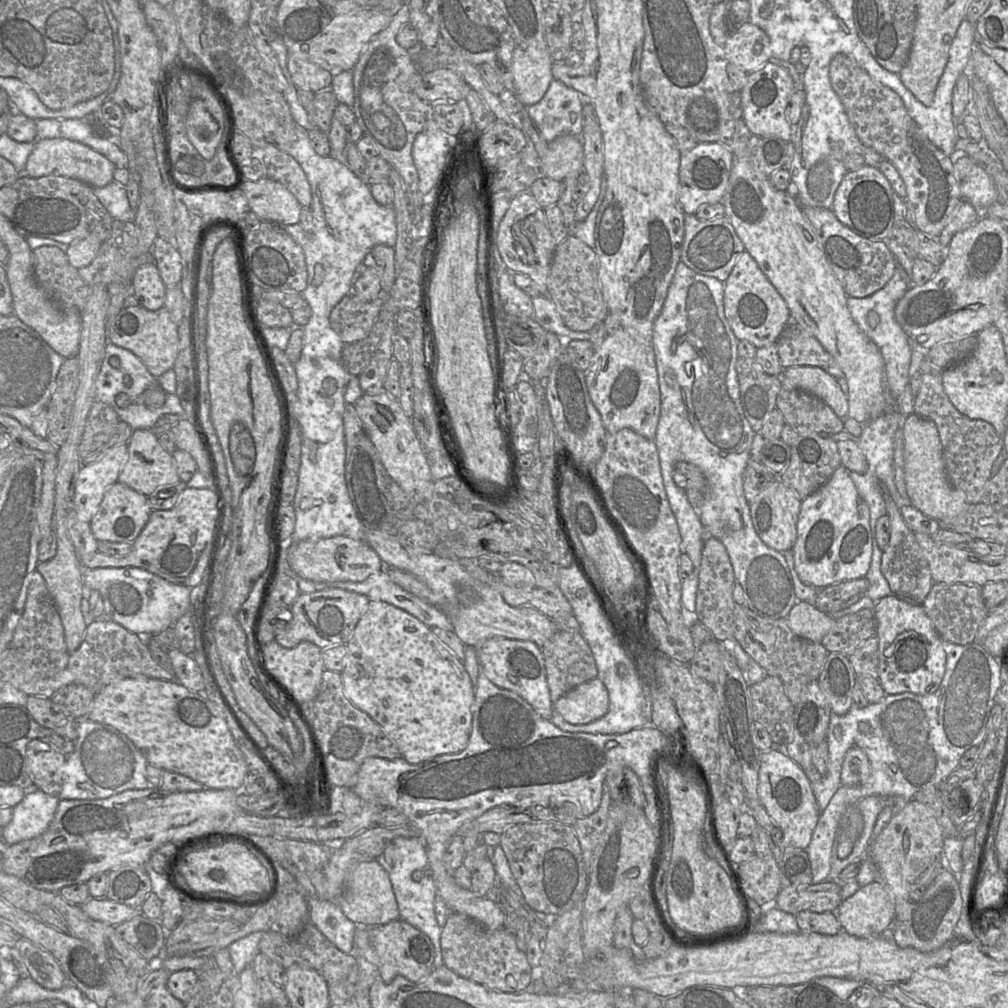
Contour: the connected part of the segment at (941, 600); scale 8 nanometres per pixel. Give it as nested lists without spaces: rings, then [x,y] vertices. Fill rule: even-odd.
[[[934,583],[922,607],[942,641],[967,645],[975,641],[976,634],[988,615],[981,587],[973,584]]]

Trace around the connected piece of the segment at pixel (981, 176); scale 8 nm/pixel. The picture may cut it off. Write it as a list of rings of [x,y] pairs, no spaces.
[[[977,163],[968,177],[961,182],[961,196],[974,207],[979,219],[988,216],[989,208],[998,201],[991,176]]]

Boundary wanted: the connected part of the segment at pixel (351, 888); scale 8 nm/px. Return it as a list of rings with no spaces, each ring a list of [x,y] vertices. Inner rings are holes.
[[[378,860],[363,862],[354,869],[339,905],[343,913],[358,926],[384,925],[401,919],[389,874]]]

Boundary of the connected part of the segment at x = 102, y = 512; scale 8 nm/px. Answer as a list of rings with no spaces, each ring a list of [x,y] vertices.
[[[116,482],[104,493],[99,509],[90,521],[90,528],[97,541],[133,543],[147,524],[151,511],[147,496]]]

